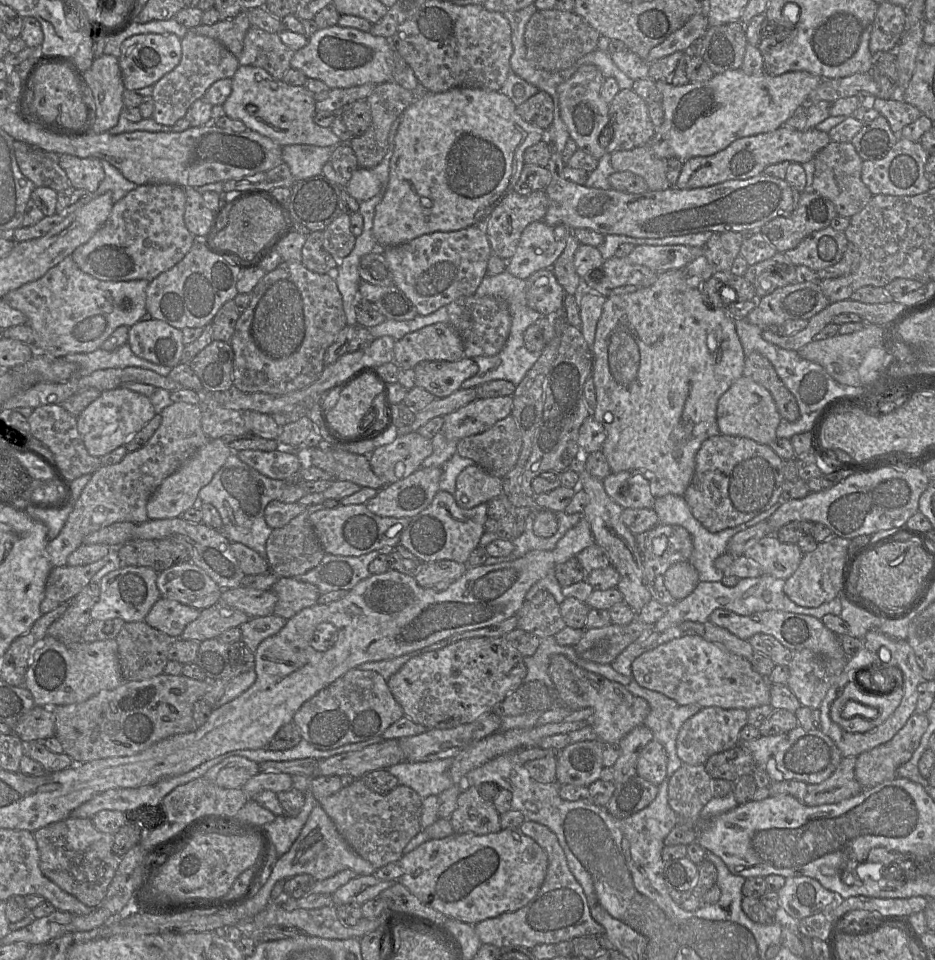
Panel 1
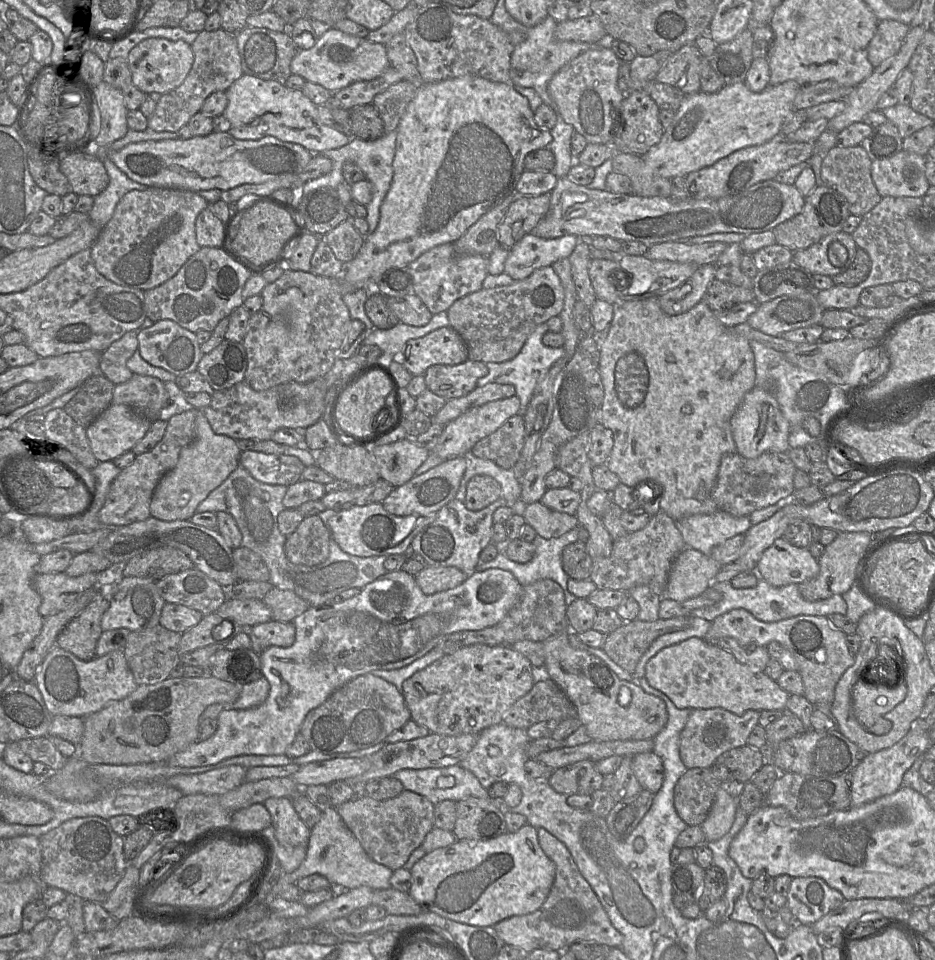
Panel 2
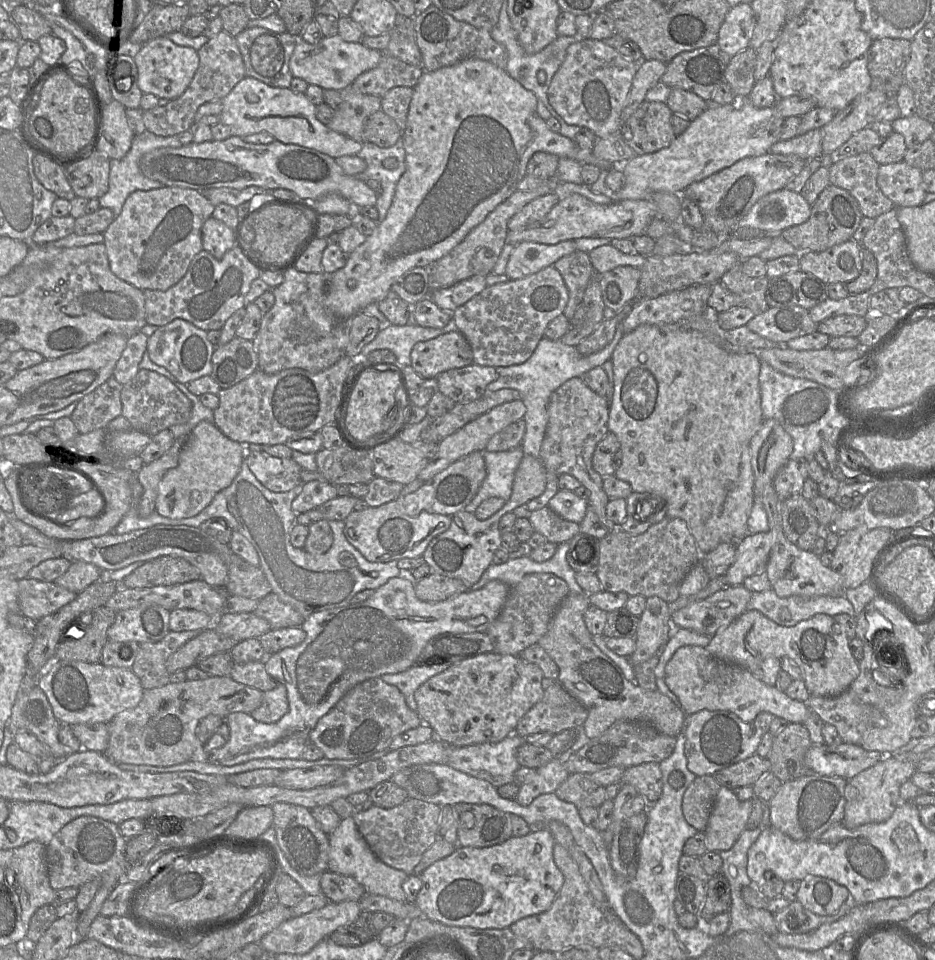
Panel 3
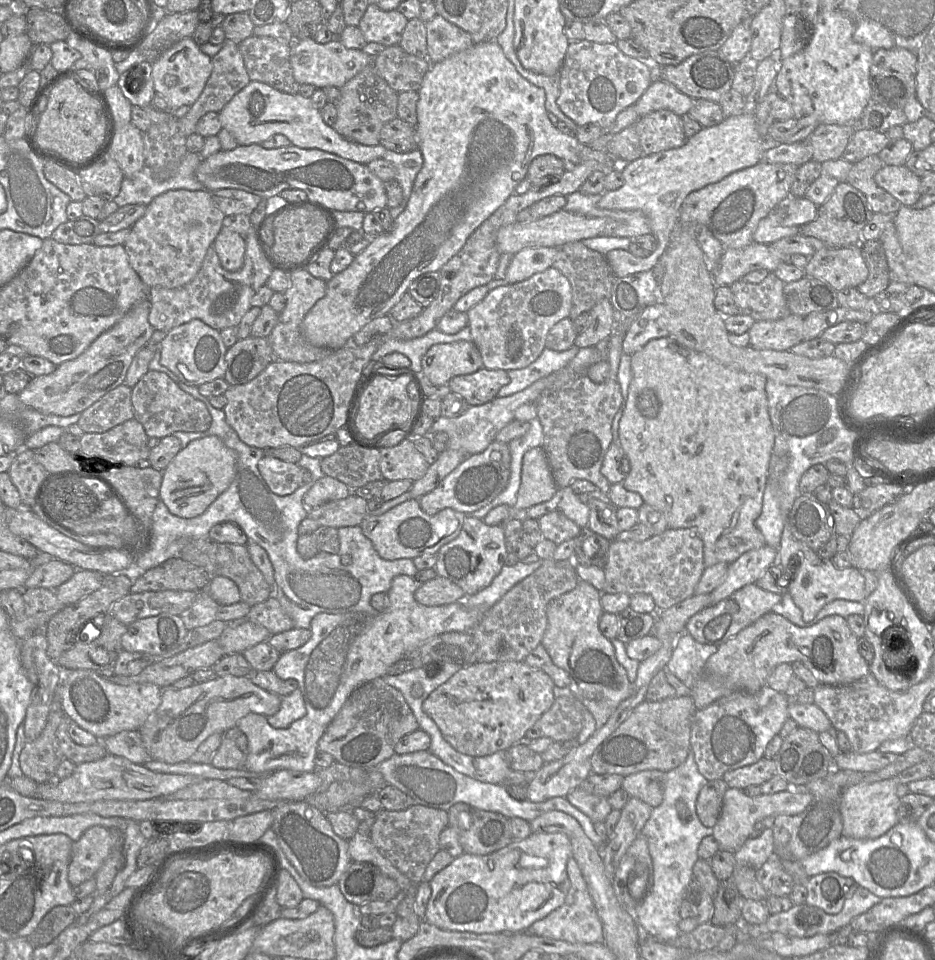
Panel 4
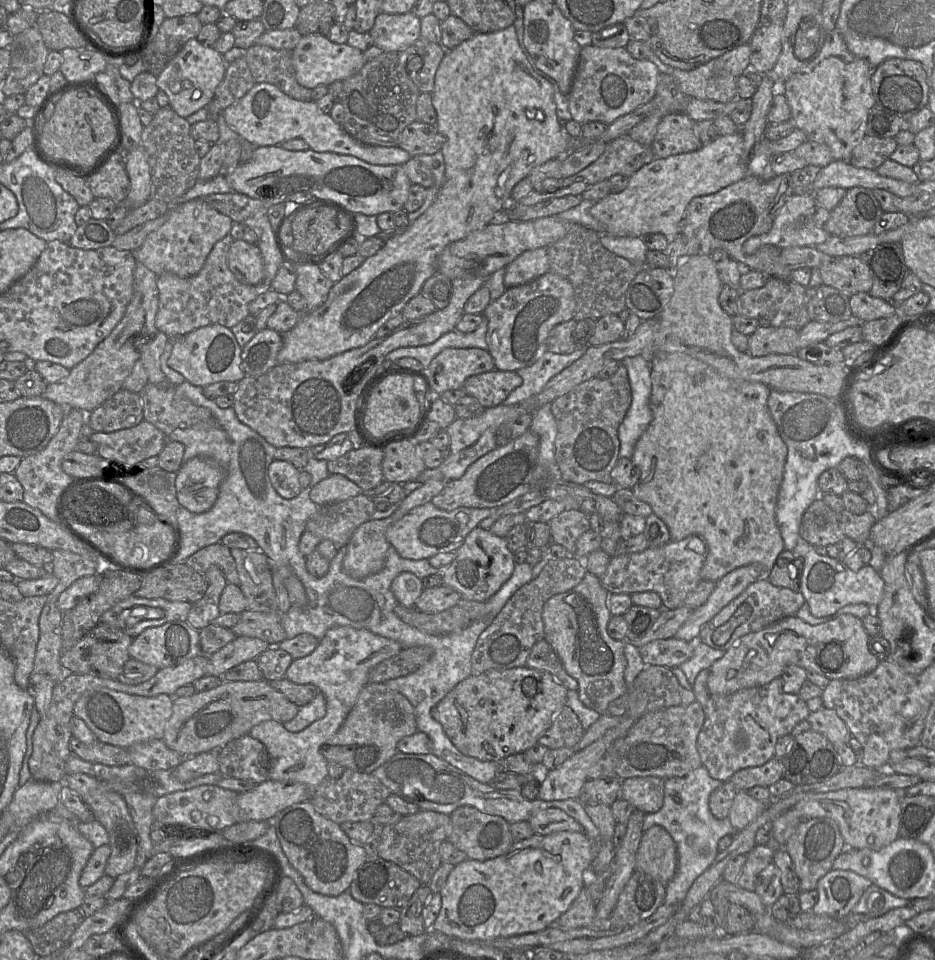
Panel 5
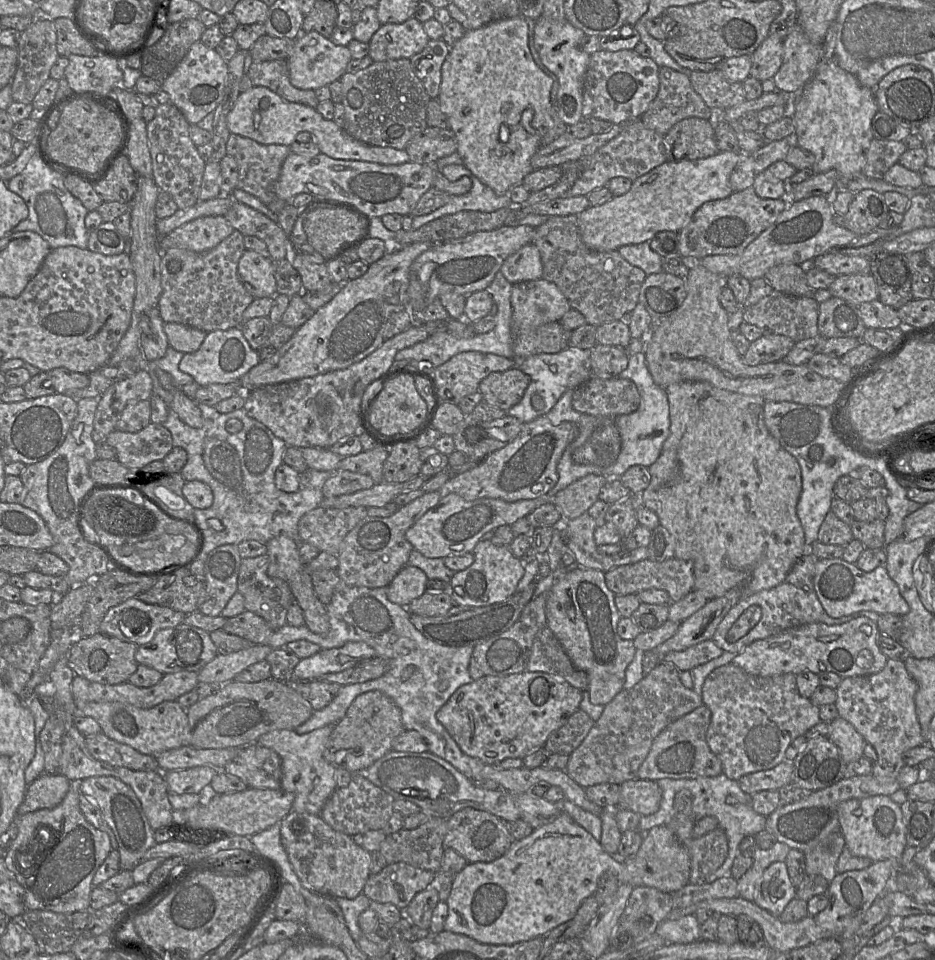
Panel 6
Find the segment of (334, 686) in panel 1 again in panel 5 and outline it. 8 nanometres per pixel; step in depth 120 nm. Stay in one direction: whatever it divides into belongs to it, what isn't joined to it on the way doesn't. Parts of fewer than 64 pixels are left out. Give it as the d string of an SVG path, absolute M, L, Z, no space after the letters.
M384 682L368 683L339 730L322 745L321 751L327 761L371 773L398 752L397 744L401 739L417 731L414 707L404 695L388 688Z

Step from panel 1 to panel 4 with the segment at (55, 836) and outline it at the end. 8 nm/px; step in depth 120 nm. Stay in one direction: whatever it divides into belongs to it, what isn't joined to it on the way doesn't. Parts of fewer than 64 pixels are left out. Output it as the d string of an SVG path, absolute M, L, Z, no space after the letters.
M92 826L74 842L68 867L68 881L72 887L94 878L116 844L117 831Z

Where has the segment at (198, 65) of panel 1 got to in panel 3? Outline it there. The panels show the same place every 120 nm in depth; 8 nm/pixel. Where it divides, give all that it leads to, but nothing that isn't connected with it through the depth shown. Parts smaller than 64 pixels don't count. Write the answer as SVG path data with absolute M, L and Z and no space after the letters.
M221 31L208 39L199 50L199 66L189 87L179 98L160 101L159 106L143 111L146 130L163 137L176 136L195 125L195 115L200 106L212 101L222 100L245 76L245 66L235 37Z

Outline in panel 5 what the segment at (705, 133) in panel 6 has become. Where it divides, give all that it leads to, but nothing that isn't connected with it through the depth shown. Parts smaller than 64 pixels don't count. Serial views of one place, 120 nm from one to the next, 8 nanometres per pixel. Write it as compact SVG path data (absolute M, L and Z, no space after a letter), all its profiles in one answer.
M685 113L665 115L650 145L656 158L699 150L703 143L694 134L694 124L695 121Z

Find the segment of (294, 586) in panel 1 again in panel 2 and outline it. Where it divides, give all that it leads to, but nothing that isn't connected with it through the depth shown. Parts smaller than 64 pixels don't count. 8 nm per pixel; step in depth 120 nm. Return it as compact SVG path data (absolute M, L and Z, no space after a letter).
M273 587L263 599L272 619L279 622L293 620L310 608L309 604L293 591Z

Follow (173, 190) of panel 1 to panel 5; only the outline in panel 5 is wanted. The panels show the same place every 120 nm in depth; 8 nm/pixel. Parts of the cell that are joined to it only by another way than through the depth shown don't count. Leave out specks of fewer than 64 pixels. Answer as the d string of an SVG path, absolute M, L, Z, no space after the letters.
M203 199L189 200L180 205L171 206L167 221L159 229L151 232L137 250L131 252L136 262L145 265L157 276L162 273L172 273L182 278L191 277L202 269L214 245L230 234L233 223L231 218L210 207Z

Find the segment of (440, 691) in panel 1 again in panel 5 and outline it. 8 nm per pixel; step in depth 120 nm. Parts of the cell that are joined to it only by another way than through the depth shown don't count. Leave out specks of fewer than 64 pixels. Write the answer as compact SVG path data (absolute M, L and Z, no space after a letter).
M527 666L472 673L459 682L431 709L448 738L464 755L481 761L500 762L505 757L525 753L566 705L568 689L547 671Z

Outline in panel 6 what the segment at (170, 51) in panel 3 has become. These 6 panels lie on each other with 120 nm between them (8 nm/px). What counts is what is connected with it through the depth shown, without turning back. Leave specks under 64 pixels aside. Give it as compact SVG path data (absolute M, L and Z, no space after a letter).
M201 41L194 43L187 55L171 73L171 75L161 84L161 90L168 93L170 102L174 104L185 116L191 125L196 125L205 116L213 113L221 102L228 79L228 64L215 49L210 49Z

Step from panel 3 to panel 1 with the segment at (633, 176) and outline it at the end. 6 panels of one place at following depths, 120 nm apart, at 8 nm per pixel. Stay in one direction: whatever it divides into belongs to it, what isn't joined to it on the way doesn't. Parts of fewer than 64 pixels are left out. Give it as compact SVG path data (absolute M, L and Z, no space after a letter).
M741 68L682 86L655 81L662 95L664 120L650 142L651 148L661 159L674 157L685 162L692 157L713 155L737 139L774 131L783 126L799 106L807 104L810 92L821 81L822 78L805 71L778 76L765 71L747 75Z

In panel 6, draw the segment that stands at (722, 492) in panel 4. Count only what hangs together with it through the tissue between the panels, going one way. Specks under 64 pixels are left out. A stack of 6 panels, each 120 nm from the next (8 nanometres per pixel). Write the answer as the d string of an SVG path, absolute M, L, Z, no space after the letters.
M683 381L666 389L669 402L670 433L665 440L658 459L648 467L651 481L639 495L639 503L654 511L660 524L672 535L675 542L675 557L693 562L694 588L709 600L724 596L731 589L740 589L742 598L762 590L772 589L784 583L793 565L808 553L805 534L797 515L797 504L802 492L801 468L788 451L771 435L764 421L766 400L758 395L745 395L717 388L704 381Z

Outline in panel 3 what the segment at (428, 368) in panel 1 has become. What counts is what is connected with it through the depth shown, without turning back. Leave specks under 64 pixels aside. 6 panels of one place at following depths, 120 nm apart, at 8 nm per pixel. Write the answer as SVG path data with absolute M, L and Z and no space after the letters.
M472 363L439 373L434 379L434 387L455 403L465 403L480 398L487 385L497 378L495 367Z

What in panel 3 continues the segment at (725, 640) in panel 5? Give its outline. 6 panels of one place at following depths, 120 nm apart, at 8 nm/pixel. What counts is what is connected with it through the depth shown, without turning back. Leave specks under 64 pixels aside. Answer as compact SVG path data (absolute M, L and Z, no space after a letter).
M743 585L727 586L671 614L674 628L713 637L747 611L752 592Z

